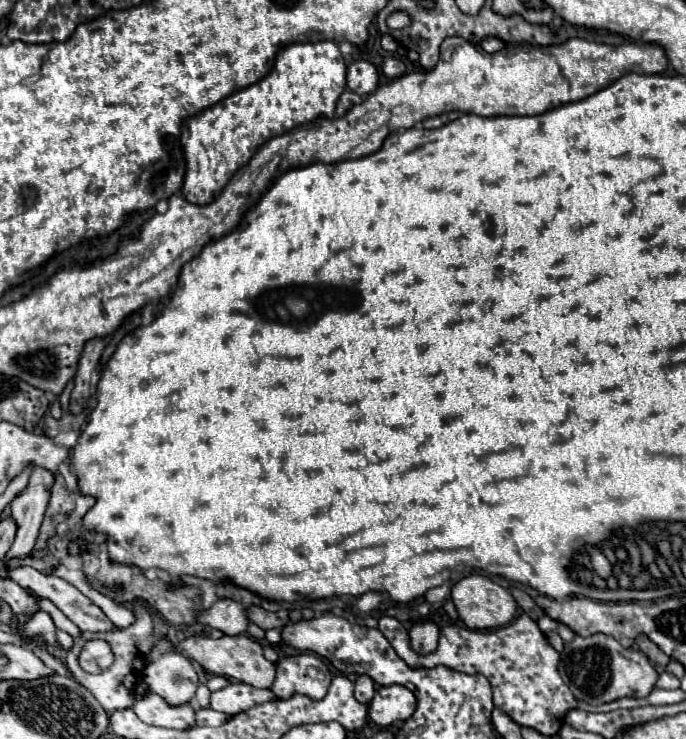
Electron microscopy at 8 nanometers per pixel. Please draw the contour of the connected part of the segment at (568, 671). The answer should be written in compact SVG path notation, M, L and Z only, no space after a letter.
M603 633L591 637L575 635L561 653L559 673L573 695L589 705L601 705L621 697L647 697L657 683L657 671L645 653L625 649L619 641Z

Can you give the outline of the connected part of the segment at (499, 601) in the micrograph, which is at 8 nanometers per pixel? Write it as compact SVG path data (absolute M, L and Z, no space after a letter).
M469 575L457 581L451 589L451 599L457 607L459 617L469 629L495 629L509 623L517 611L517 603L507 589L493 583L485 575Z

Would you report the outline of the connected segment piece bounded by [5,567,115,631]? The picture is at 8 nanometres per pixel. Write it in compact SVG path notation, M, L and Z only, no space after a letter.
M9 567L9 569L5 569L5 573L7 573L7 577L11 577L21 587L31 587L39 597L45 597L45 599L53 601L67 615L67 619L71 619L81 631L109 631L109 629L115 629L115 625L105 617L105 613L95 603L91 603L79 589L69 585L67 581L63 581L55 575L45 575L45 573L41 573L33 567Z

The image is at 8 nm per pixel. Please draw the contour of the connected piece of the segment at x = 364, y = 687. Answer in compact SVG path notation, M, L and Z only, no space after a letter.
M359 675L357 681L355 681L355 699L359 703L369 703L371 697L375 695L375 683L369 675Z

